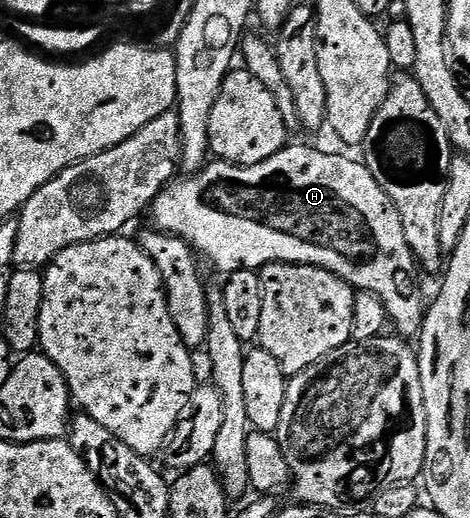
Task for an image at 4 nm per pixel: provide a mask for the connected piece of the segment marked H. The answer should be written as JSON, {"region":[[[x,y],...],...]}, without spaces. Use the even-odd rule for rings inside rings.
{"region":[[[286,144],[284,149],[279,150],[271,159],[254,165],[231,165],[228,161],[213,159],[206,164],[204,169],[192,175],[181,175],[169,182],[165,190],[160,193],[151,206],[153,213],[152,224],[162,233],[168,233],[175,237],[181,237],[191,246],[202,258],[206,257],[222,275],[230,275],[244,269],[260,271],[267,265],[314,265],[320,269],[331,271],[335,276],[341,277],[354,290],[363,293],[374,293],[379,295],[381,302],[387,307],[390,322],[397,325],[396,332],[406,338],[413,339],[420,334],[421,325],[425,322],[427,312],[427,301],[421,298],[421,289],[417,286],[417,272],[419,266],[413,258],[411,247],[407,247],[407,235],[403,235],[403,223],[396,207],[391,199],[383,191],[383,187],[371,175],[371,171],[360,160],[352,161],[349,157],[340,157],[337,153],[324,153],[321,149],[312,149],[309,145]]]}

